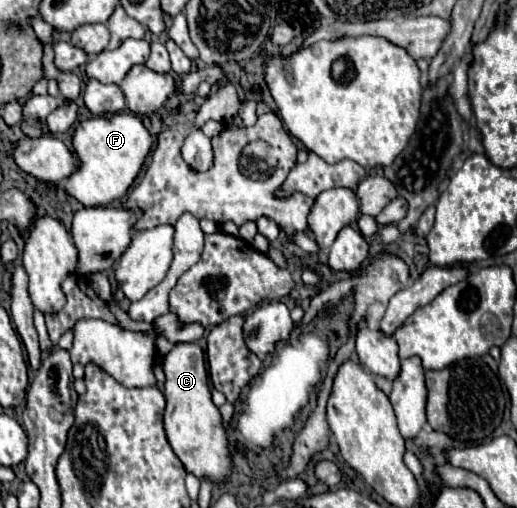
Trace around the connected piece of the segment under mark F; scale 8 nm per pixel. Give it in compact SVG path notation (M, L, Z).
M131 112L101 114L79 122L73 132L73 150L77 156L77 168L69 176L65 190L77 198L83 206L103 206L109 204L129 190L137 178L145 156L151 150L151 136L143 126L141 118Z

